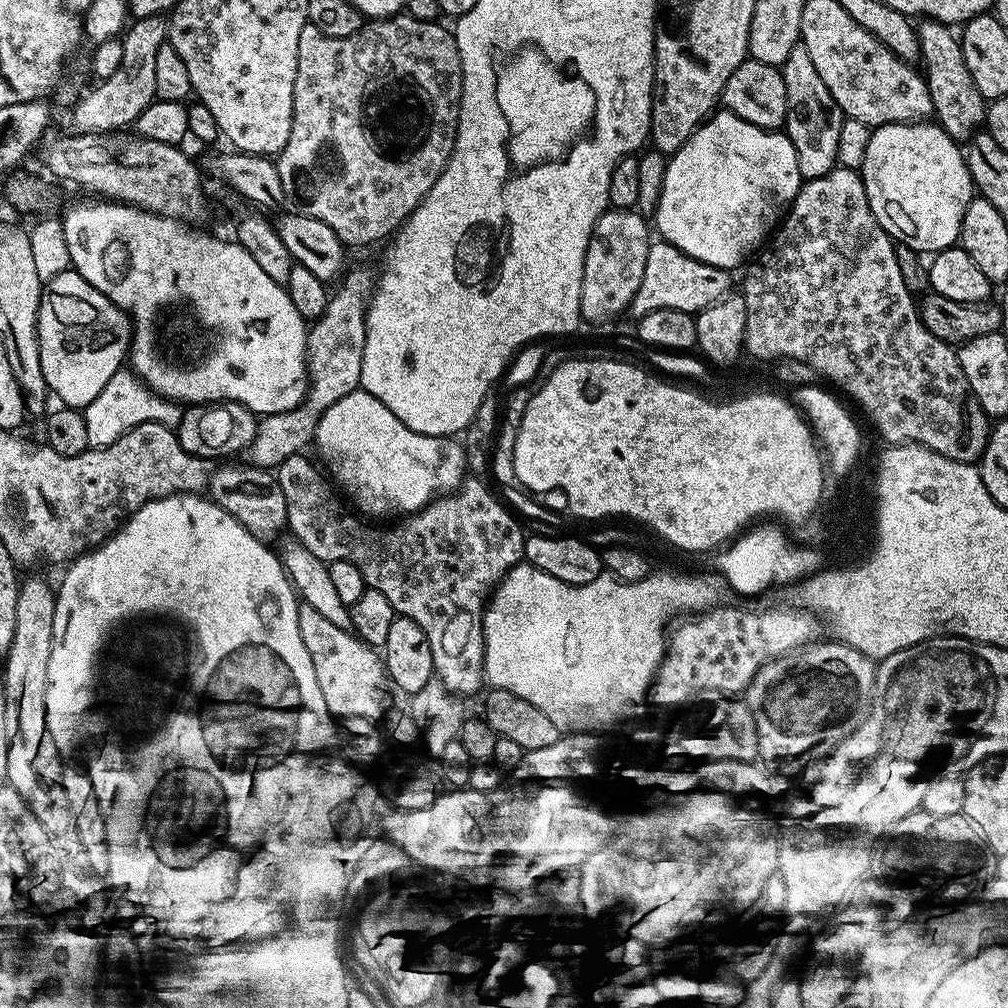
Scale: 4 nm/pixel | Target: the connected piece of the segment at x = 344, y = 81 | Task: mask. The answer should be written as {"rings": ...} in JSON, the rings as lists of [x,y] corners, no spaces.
{"rings":[[[397,14],[387,18],[376,18],[365,23],[356,33],[346,38],[334,38],[322,34],[318,26],[304,24],[302,34],[298,38],[298,70],[294,78],[294,102],[292,103],[292,126],[290,138],[286,146],[275,157],[278,178],[282,178],[285,197],[289,201],[300,203],[299,211],[310,218],[318,218],[318,222],[326,222],[334,234],[346,246],[352,244],[376,244],[379,240],[387,241],[408,219],[417,206],[426,198],[426,194],[438,182],[450,154],[454,150],[456,131],[458,130],[458,114],[460,99],[464,89],[464,75],[460,51],[456,45],[456,37],[451,31],[443,28],[440,22],[419,21],[409,14]]]}

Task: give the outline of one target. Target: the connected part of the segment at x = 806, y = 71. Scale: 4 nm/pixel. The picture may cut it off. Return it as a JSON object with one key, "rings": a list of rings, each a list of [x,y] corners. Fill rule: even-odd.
{"rings":[[[796,44],[794,50],[790,50],[790,58],[786,58],[782,71],[788,103],[784,128],[790,142],[794,142],[794,150],[798,154],[798,170],[804,180],[822,178],[831,168],[837,167],[839,136],[842,134],[845,114],[838,102],[834,102],[830,90],[826,90],[826,82],[822,82],[804,44]]]}

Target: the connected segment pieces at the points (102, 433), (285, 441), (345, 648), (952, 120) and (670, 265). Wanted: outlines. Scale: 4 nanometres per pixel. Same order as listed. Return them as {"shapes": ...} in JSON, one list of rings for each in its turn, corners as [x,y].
{"shapes":[[[[117,374],[106,382],[102,394],[94,398],[87,408],[83,409],[86,418],[86,434],[92,448],[108,448],[122,434],[126,434],[134,426],[154,422],[167,428],[176,429],[180,424],[181,405],[157,396],[140,381],[135,374]]],[[[356,268],[352,273],[350,272],[351,271],[339,281],[339,284],[341,283],[340,289],[338,289],[337,292],[333,291],[331,295],[329,295],[328,305],[324,313],[308,328],[310,383],[308,385],[308,393],[304,395],[304,400],[294,410],[263,417],[263,419],[257,423],[256,437],[252,440],[251,446],[246,449],[247,463],[254,468],[275,470],[280,467],[282,462],[286,462],[286,458],[301,455],[301,453],[305,451],[304,447],[306,447],[307,444],[309,447],[309,445],[313,443],[316,427],[324,411],[330,406],[334,406],[334,402],[338,402],[338,398],[346,398],[346,394],[357,391],[357,389],[360,388],[362,358],[366,350],[368,302],[371,300],[374,291],[374,276],[373,273],[371,276],[364,268]]],[[[301,603],[298,610],[298,631],[302,634],[302,643],[310,653],[310,662],[314,662],[314,674],[318,677],[318,687],[322,689],[322,698],[326,698],[328,712],[341,721],[346,718],[370,718],[379,721],[384,712],[384,688],[386,669],[381,653],[368,644],[362,643],[349,629],[334,626],[330,618],[322,618],[314,606]]],[[[925,19],[919,25],[920,60],[922,75],[928,81],[932,110],[941,128],[957,142],[967,142],[985,127],[984,114],[986,101],[974,86],[974,77],[966,67],[966,58],[962,54],[957,33],[949,25],[940,24],[936,20]]],[[[649,243],[646,274],[642,276],[642,286],[638,288],[638,294],[634,294],[632,299],[631,315],[639,318],[650,314],[650,310],[682,310],[695,314],[733,291],[732,276],[729,269],[698,262],[682,254],[682,250],[672,244]]]]}

